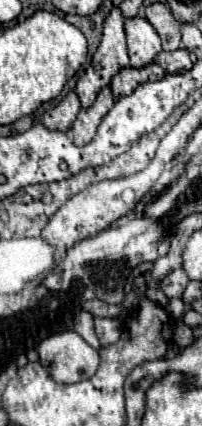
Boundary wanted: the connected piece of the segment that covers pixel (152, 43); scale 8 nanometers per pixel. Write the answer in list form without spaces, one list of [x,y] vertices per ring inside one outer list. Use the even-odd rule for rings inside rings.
[[[143,16],[127,18],[125,20],[125,34],[127,34],[127,48],[131,66],[145,66],[157,58],[157,54],[163,50],[157,30],[147,22]]]

